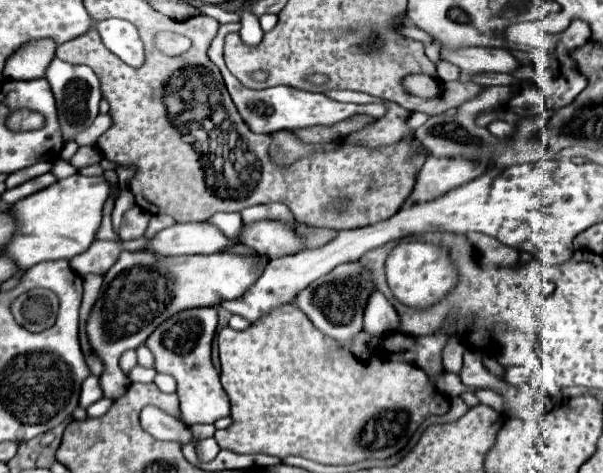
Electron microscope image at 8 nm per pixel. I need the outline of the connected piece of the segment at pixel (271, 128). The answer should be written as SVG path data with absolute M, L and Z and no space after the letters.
M227 23L219 27L217 37L213 39L211 47L209 47L209 59L219 67L223 81L227 85L227 91L233 99L233 103L237 105L237 111L241 113L243 121L249 125L249 129L253 133L275 133L281 129L287 131L295 131L295 129L305 129L305 127L315 127L315 125L323 125L323 127L333 127L339 121L351 119L355 115L369 115L373 119L379 119L385 113L383 105L351 105L351 103L339 103L329 99L323 93L309 93L309 91L301 91L301 89L293 89L293 87L285 87L285 85L277 85L277 87L269 87L263 91L253 91L243 87L225 67L223 61L223 39L227 33L239 31L241 23Z

